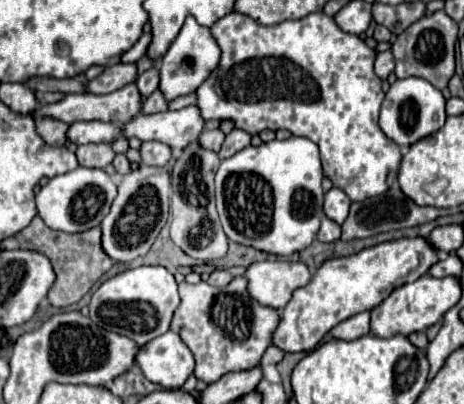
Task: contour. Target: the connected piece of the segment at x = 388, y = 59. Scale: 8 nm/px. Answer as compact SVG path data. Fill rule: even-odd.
M384 51L384 53L376 55L374 71L376 71L376 75L380 79L386 79L394 71L394 55L392 55L392 51Z

